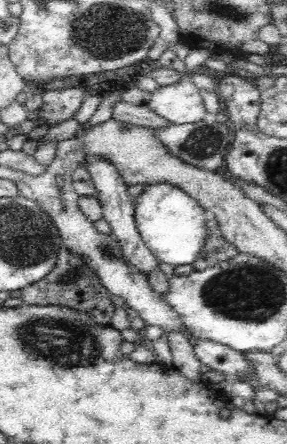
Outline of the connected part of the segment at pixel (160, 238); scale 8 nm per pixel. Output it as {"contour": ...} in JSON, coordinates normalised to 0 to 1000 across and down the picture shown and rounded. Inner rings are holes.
{"contour":[[[578,412],[512,417],[470,446],[470,500],[491,536],[564,592],[669,595],[718,543],[714,471],[631,423]]]}

